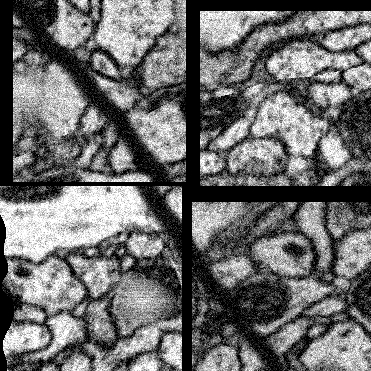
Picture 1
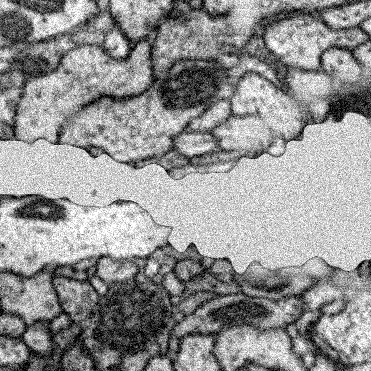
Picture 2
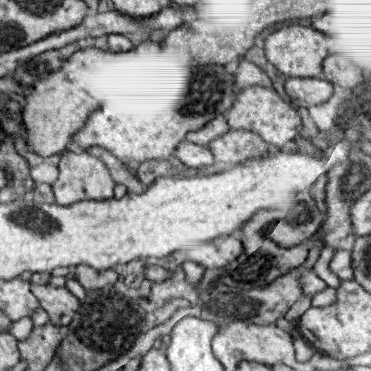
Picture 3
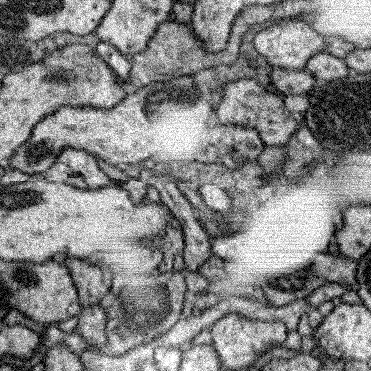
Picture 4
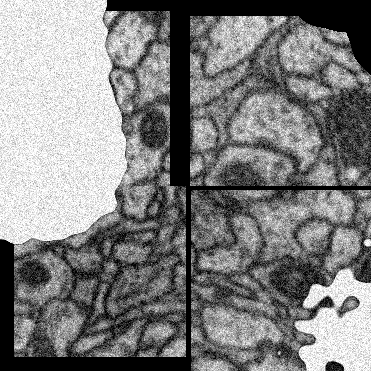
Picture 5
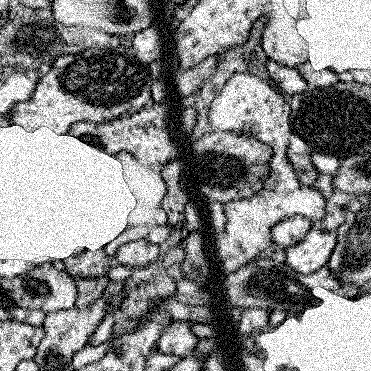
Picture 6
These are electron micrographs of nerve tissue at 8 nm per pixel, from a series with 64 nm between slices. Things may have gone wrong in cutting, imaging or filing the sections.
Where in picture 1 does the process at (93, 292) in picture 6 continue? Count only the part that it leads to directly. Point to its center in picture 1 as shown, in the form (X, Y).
(100, 324)

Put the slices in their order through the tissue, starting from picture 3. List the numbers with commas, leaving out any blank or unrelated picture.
3, 2, 1, 4, 5, 6

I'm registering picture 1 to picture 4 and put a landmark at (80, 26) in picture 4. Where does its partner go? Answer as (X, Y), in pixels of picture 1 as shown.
(74, 43)

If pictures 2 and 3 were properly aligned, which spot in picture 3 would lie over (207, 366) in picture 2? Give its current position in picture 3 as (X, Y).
(203, 357)

